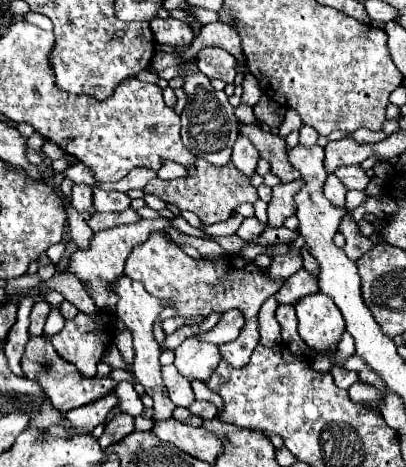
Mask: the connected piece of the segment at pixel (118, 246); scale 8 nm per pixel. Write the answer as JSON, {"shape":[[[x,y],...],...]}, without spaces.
{"shape":[[[176,217],[174,221],[168,221],[168,219],[140,219],[132,225],[120,225],[120,227],[112,227],[112,229],[106,229],[106,231],[98,231],[94,233],[92,241],[90,241],[90,247],[86,251],[76,251],[68,263],[68,271],[72,271],[84,285],[86,285],[86,291],[90,293],[90,297],[94,299],[94,303],[100,307],[100,309],[108,309],[108,311],[114,311],[116,307],[116,295],[110,291],[110,283],[114,283],[122,273],[124,273],[124,263],[130,255],[130,251],[144,243],[152,233],[156,231],[162,231],[166,229],[168,225],[174,225],[178,227],[182,233],[186,235],[192,235],[192,237],[200,237],[204,235],[200,229],[194,229],[188,221],[184,221],[182,217]]]}

